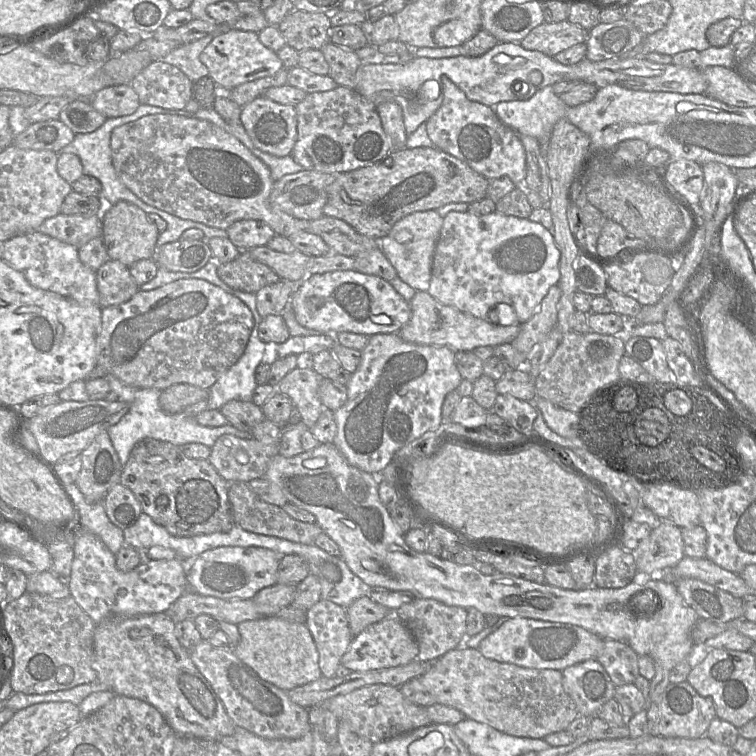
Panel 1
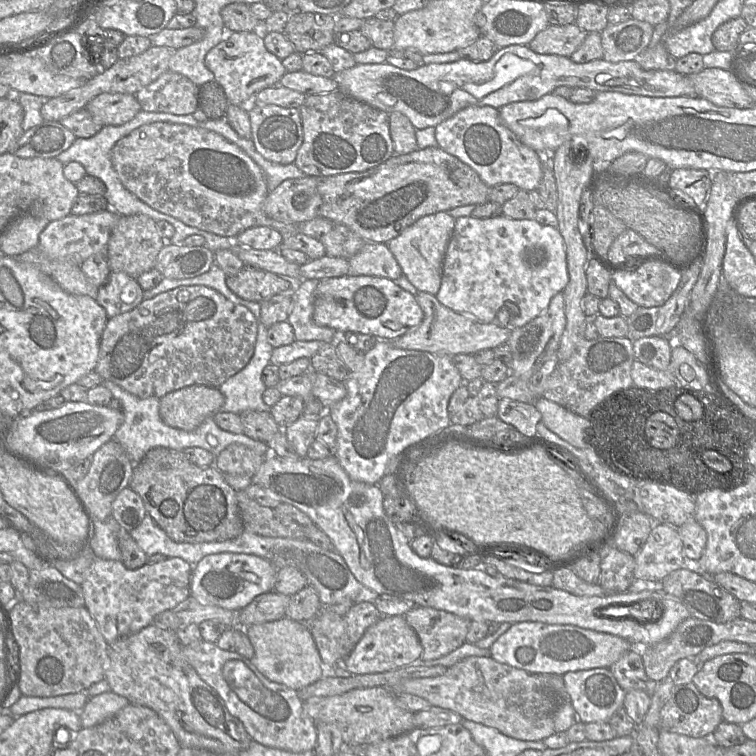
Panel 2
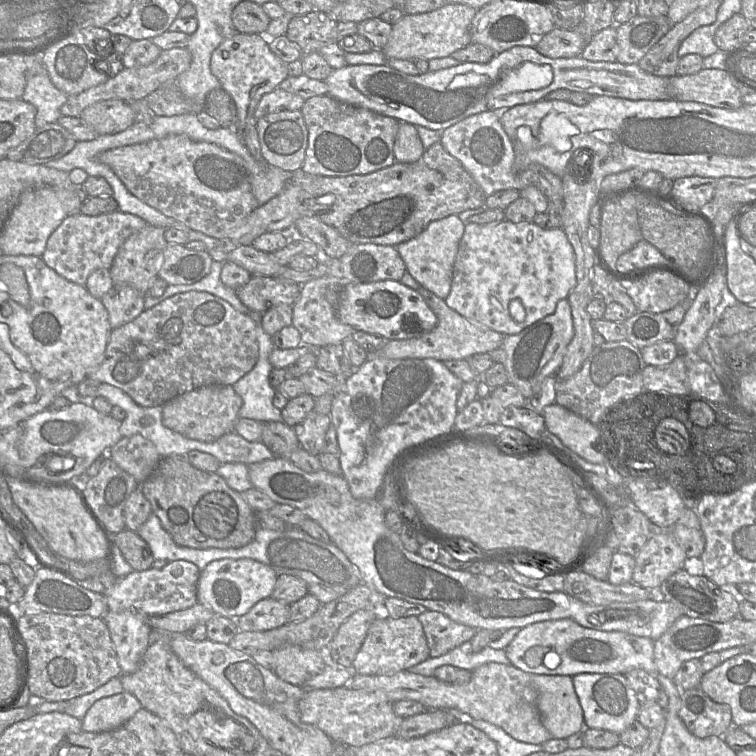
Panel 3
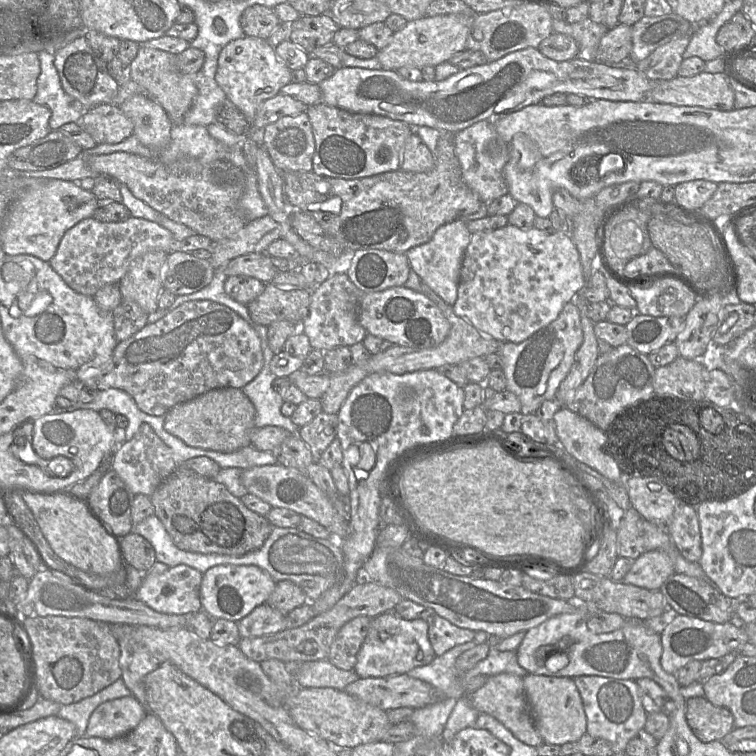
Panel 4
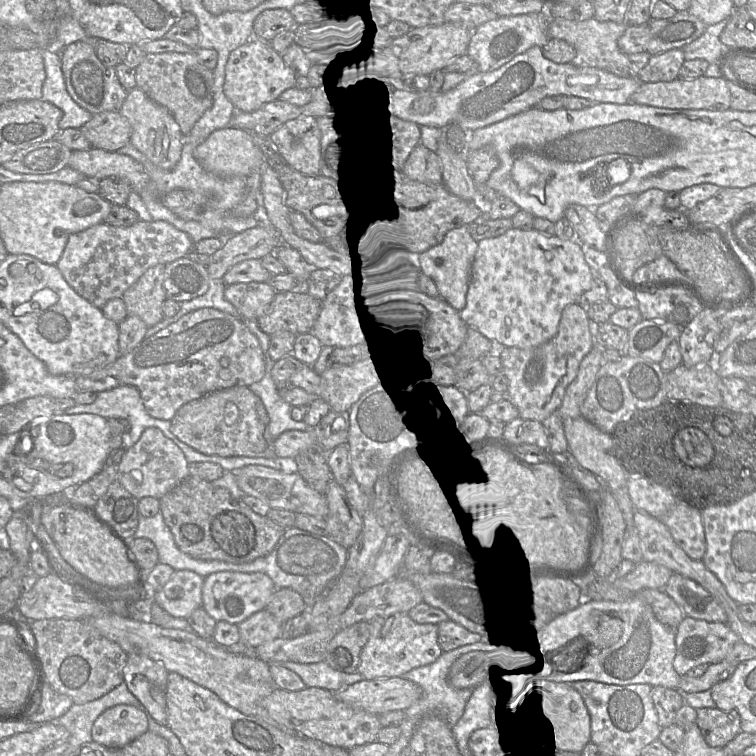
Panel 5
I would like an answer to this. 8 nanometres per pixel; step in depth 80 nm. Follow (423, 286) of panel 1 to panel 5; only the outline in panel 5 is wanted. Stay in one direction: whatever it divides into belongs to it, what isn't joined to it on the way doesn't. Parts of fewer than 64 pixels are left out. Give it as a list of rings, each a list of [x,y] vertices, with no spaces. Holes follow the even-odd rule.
[[[466,226],[450,230],[441,244],[434,250],[420,257],[414,266],[417,266],[423,274],[427,274],[436,282],[440,294],[453,308],[461,311],[466,305],[471,267],[478,248],[478,242],[474,240]]]

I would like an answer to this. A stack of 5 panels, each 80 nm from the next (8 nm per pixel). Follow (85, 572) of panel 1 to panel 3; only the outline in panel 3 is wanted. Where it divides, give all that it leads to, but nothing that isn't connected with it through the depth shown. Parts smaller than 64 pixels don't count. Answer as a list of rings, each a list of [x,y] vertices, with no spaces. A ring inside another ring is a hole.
[[[169,561],[160,569],[151,567],[142,571],[134,570],[119,577],[113,586],[103,593],[109,608],[103,620],[108,626],[123,674],[135,672],[142,662],[152,629],[148,624],[149,616],[184,610],[198,602],[197,584],[200,572],[192,562]]]

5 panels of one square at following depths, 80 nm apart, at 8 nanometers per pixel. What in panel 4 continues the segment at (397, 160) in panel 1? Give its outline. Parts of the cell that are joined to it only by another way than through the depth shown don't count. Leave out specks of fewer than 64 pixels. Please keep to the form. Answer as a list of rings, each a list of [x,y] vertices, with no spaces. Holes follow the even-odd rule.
[[[441,131],[434,153],[435,168],[429,172],[405,172],[399,169],[348,180],[306,171],[282,172],[286,200],[293,211],[299,210],[312,216],[344,250],[382,249],[405,254],[409,249],[428,242],[440,226],[464,219],[484,205],[462,178],[454,140],[455,133]]]

